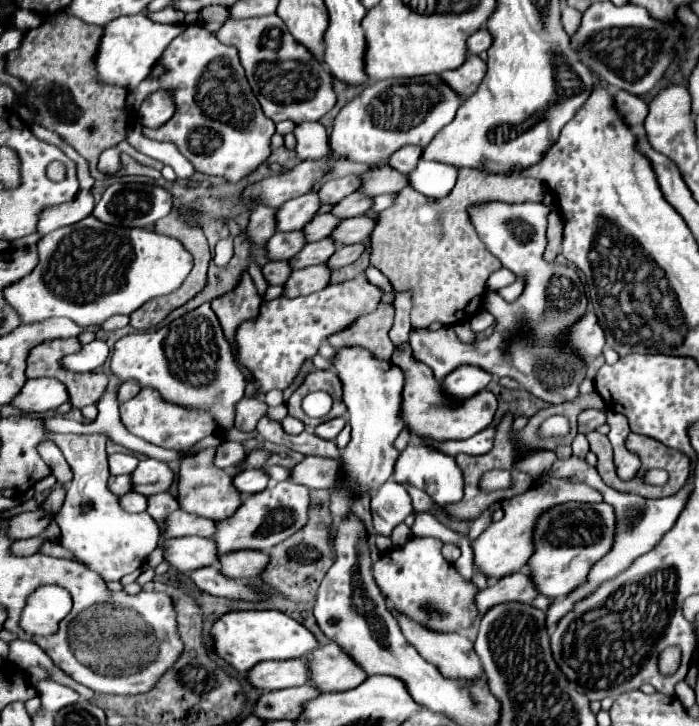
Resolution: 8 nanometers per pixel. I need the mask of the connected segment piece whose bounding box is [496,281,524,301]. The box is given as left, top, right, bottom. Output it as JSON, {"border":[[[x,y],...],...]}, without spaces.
{"border":[[[514,281],[512,285],[498,289],[496,293],[498,293],[502,299],[506,299],[506,301],[514,301],[514,299],[516,299],[516,297],[522,293],[522,287],[524,287],[524,283],[520,283],[520,281]]]}

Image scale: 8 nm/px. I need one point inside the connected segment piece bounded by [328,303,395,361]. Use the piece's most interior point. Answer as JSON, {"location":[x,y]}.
{"location":[370,332]}

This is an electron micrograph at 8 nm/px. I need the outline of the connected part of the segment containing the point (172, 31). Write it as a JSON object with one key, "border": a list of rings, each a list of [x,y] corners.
{"border":[[[130,15],[118,17],[106,25],[106,35],[102,37],[98,57],[96,57],[96,71],[104,83],[120,85],[126,89],[134,89],[140,81],[144,81],[156,61],[162,57],[164,49],[176,35],[184,31],[184,25],[160,25],[150,21],[146,15]]]}

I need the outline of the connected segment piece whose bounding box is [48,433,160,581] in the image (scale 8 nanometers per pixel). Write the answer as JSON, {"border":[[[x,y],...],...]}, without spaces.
{"border":[[[48,435],[64,453],[68,465],[74,471],[74,479],[66,491],[66,501],[56,515],[56,523],[62,529],[60,543],[76,553],[88,569],[96,571],[104,581],[120,581],[124,575],[140,569],[146,557],[158,547],[160,529],[156,521],[144,513],[126,513],[120,507],[120,497],[108,489],[108,435]]]}

